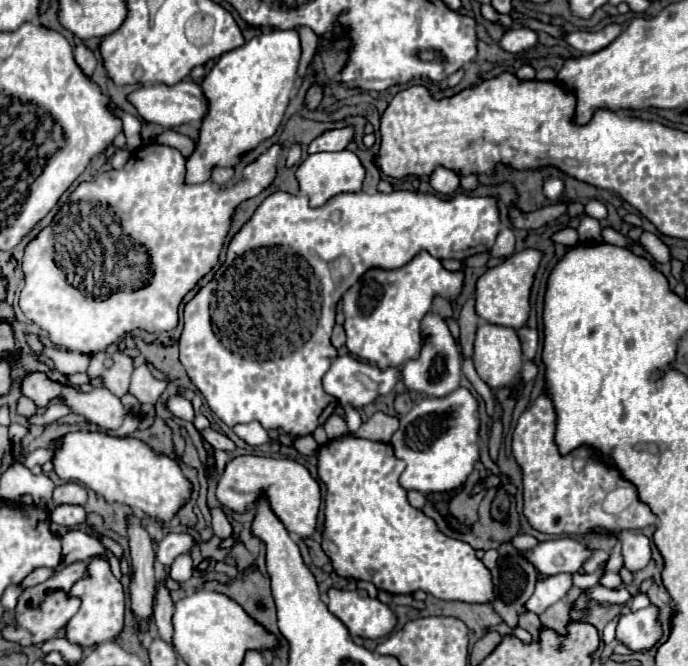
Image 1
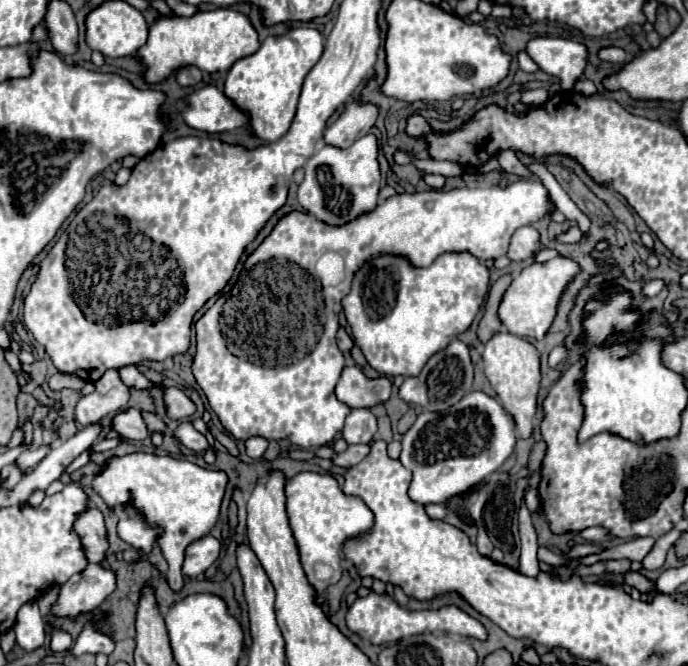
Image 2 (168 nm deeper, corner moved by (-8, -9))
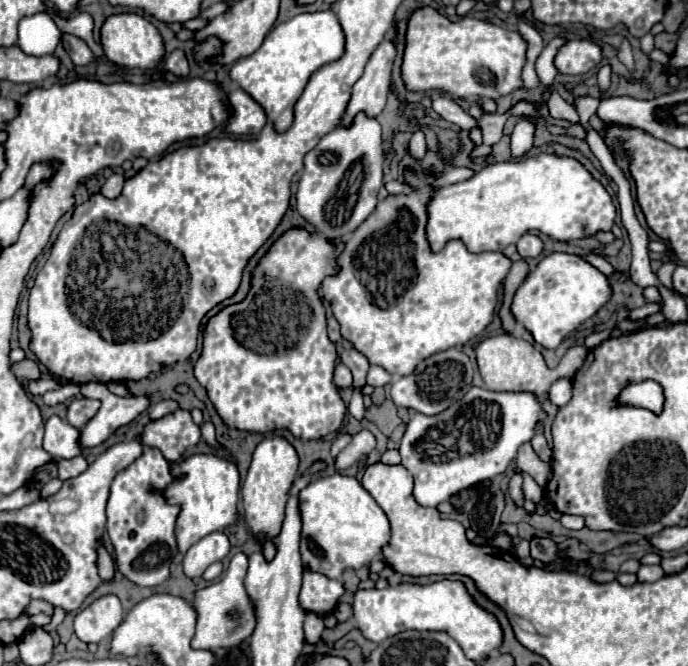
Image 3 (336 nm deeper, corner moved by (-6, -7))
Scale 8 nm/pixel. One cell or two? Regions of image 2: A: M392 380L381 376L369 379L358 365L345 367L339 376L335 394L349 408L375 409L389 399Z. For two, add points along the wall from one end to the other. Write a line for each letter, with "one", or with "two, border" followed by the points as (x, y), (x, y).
A: one

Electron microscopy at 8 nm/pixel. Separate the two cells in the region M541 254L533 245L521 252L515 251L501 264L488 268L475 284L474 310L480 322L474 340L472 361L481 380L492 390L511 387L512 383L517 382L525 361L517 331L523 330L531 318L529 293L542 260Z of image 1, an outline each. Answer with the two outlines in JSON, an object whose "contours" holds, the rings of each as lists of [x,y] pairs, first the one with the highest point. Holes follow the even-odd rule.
{"contours":[[[[535,246],[525,248],[521,252],[514,252],[507,256],[501,264],[488,270],[479,276],[475,284],[474,310],[480,322],[490,322],[498,326],[507,326],[516,331],[525,328],[525,323],[531,318],[530,291],[539,263],[542,260],[542,253]]],[[[484,321],[478,323],[472,361],[481,380],[492,390],[511,387],[512,383],[517,382],[525,361],[521,346],[518,332],[515,329]]]]}

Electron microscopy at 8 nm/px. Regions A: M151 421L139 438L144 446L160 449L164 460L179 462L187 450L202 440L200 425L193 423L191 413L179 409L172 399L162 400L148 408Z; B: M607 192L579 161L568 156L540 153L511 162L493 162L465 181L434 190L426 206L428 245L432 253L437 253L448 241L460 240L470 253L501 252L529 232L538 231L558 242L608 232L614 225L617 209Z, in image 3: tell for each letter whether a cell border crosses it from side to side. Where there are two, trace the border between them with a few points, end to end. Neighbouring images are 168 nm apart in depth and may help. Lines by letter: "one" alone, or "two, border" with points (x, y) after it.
A: two, border (178, 408), (173, 412), (151, 420)
B: one

